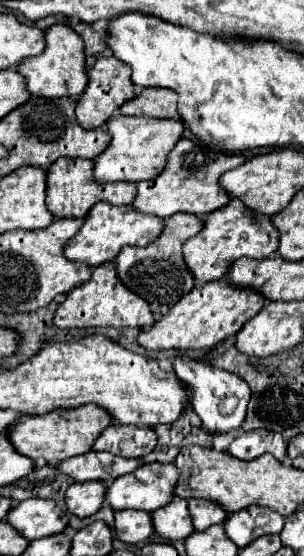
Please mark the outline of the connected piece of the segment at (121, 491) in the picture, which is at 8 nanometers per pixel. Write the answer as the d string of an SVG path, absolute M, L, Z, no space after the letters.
M145 463L139 469L135 469L133 473L121 475L113 481L111 487L107 487L107 501L115 511L121 509L143 509L143 511L155 511L167 503L171 503L171 499L175 497L175 485L179 481L179 471L173 463Z

